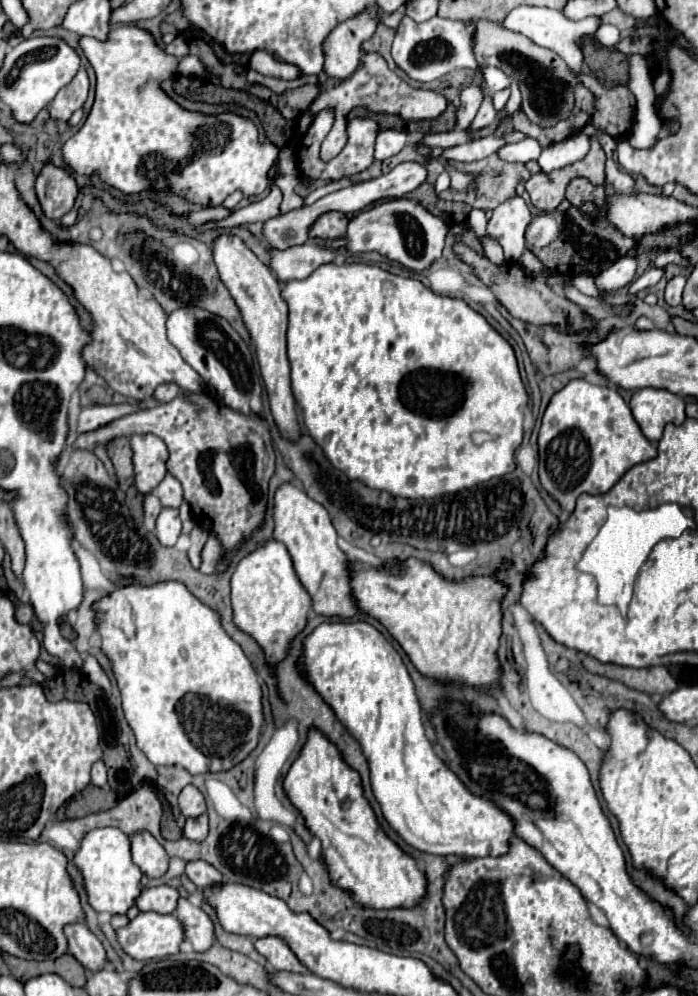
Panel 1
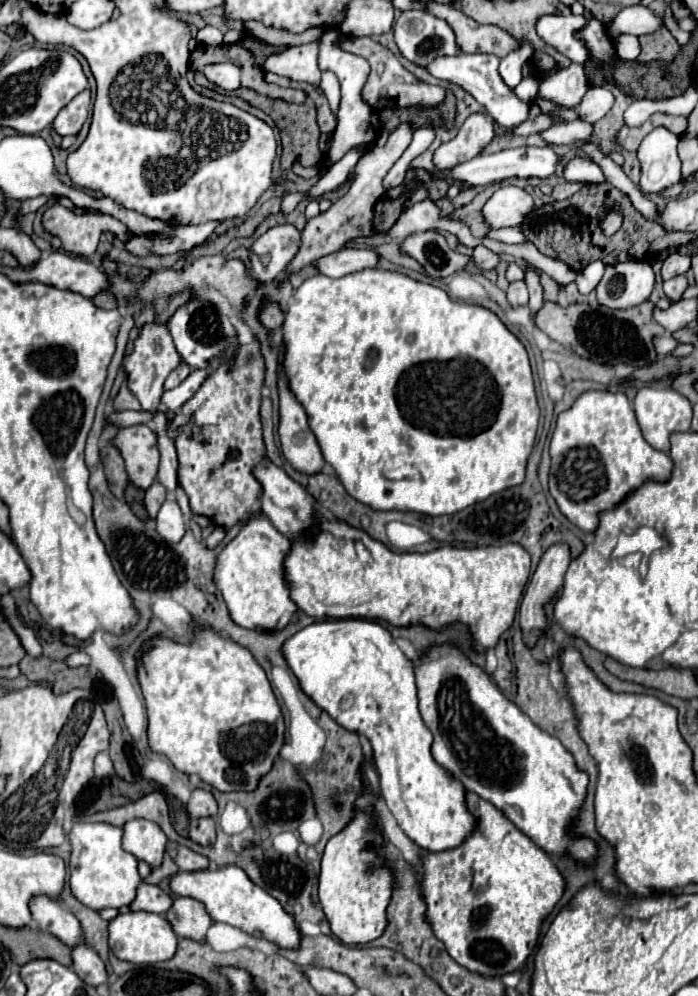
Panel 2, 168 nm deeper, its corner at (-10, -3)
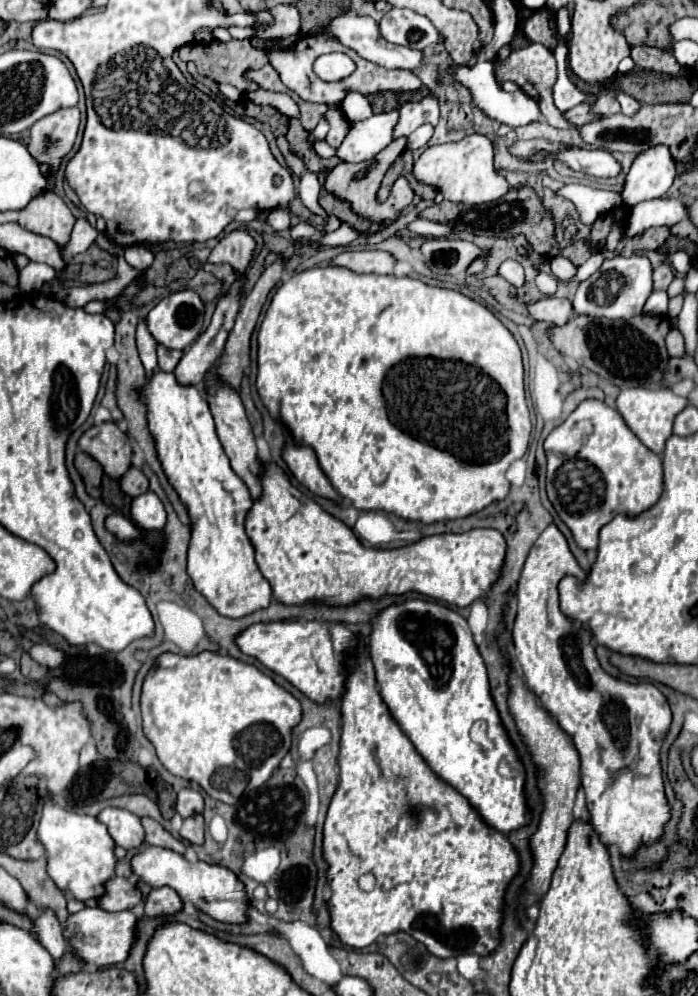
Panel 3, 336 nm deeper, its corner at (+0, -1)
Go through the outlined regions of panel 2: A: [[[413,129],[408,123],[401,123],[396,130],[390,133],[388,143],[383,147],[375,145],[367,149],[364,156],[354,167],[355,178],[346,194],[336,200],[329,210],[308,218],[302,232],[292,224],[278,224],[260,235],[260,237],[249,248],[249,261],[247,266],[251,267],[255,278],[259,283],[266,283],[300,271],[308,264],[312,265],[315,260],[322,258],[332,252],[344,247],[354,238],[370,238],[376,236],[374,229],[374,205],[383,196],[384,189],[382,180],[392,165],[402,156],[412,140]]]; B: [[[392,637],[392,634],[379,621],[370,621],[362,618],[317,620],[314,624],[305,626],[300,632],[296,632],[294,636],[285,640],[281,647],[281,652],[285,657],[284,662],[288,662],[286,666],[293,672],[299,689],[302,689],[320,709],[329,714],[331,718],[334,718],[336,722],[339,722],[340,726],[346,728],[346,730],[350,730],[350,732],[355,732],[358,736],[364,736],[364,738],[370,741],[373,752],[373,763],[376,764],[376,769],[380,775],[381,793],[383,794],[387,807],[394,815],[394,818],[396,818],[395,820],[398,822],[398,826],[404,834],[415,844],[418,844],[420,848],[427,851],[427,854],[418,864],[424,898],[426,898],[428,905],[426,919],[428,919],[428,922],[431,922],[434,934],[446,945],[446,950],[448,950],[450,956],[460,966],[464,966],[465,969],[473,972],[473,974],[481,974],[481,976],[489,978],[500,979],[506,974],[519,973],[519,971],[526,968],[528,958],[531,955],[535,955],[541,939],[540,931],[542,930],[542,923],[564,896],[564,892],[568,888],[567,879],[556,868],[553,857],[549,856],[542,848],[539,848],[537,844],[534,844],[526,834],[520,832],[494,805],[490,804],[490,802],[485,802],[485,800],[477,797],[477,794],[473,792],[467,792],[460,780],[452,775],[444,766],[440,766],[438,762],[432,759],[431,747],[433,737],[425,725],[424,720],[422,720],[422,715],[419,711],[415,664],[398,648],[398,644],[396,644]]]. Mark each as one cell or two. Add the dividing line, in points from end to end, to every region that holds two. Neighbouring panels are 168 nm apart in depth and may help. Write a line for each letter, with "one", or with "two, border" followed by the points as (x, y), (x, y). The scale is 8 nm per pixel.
A: two, border (302, 232), (299, 248), (295, 256), (282, 271), (282, 275)
B: two, border (467, 792), (467, 807), (479, 819), (478, 828), (462, 844), (455, 848), (427, 853)

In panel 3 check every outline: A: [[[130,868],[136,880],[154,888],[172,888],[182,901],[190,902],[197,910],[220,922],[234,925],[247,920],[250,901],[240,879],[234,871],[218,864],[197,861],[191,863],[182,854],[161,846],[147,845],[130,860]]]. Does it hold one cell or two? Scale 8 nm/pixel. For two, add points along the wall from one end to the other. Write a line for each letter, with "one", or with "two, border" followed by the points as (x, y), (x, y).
A: one

